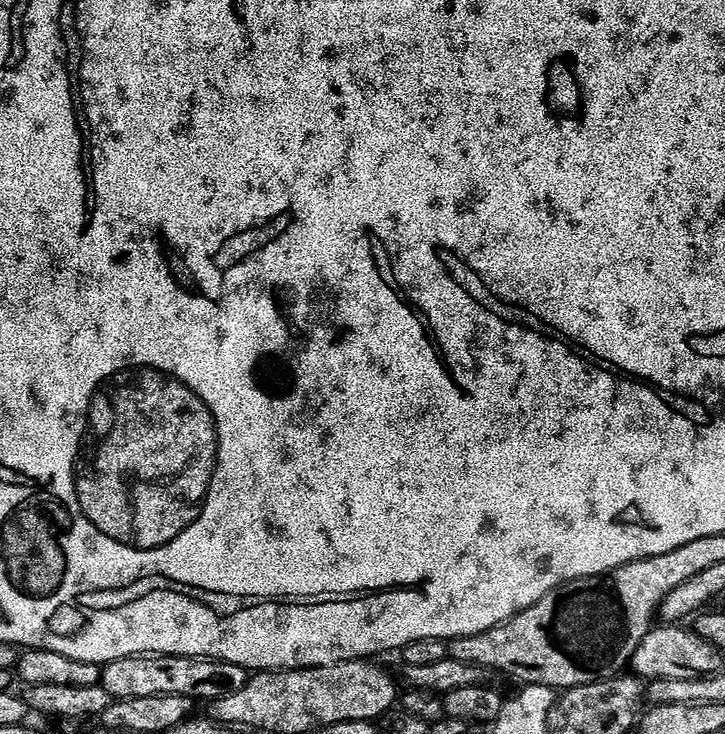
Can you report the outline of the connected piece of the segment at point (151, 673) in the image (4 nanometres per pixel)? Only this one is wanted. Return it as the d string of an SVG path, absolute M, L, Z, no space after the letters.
M127 656L103 665L102 683L113 700L150 698L151 696L183 696L193 701L211 702L223 696L238 694L250 678L248 669L221 660L201 660L199 656Z

